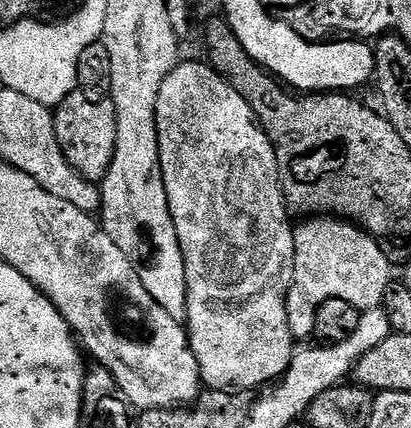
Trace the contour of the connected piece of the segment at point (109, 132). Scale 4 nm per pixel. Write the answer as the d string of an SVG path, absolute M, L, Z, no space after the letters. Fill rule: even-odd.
M75 91L64 102L54 109L54 125L56 138L60 142L60 150L64 150L64 158L86 180L100 182L108 174L112 166L112 158L116 154L116 106L113 100L91 102L84 94Z

